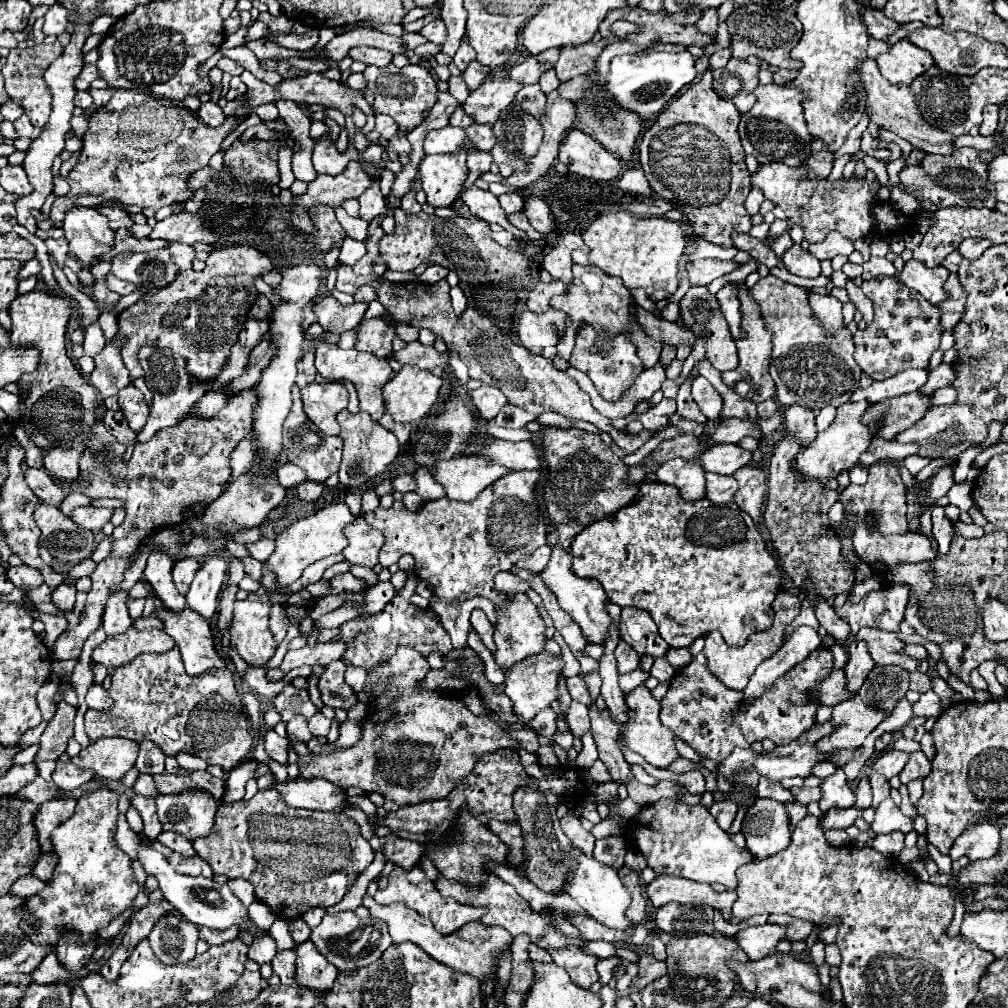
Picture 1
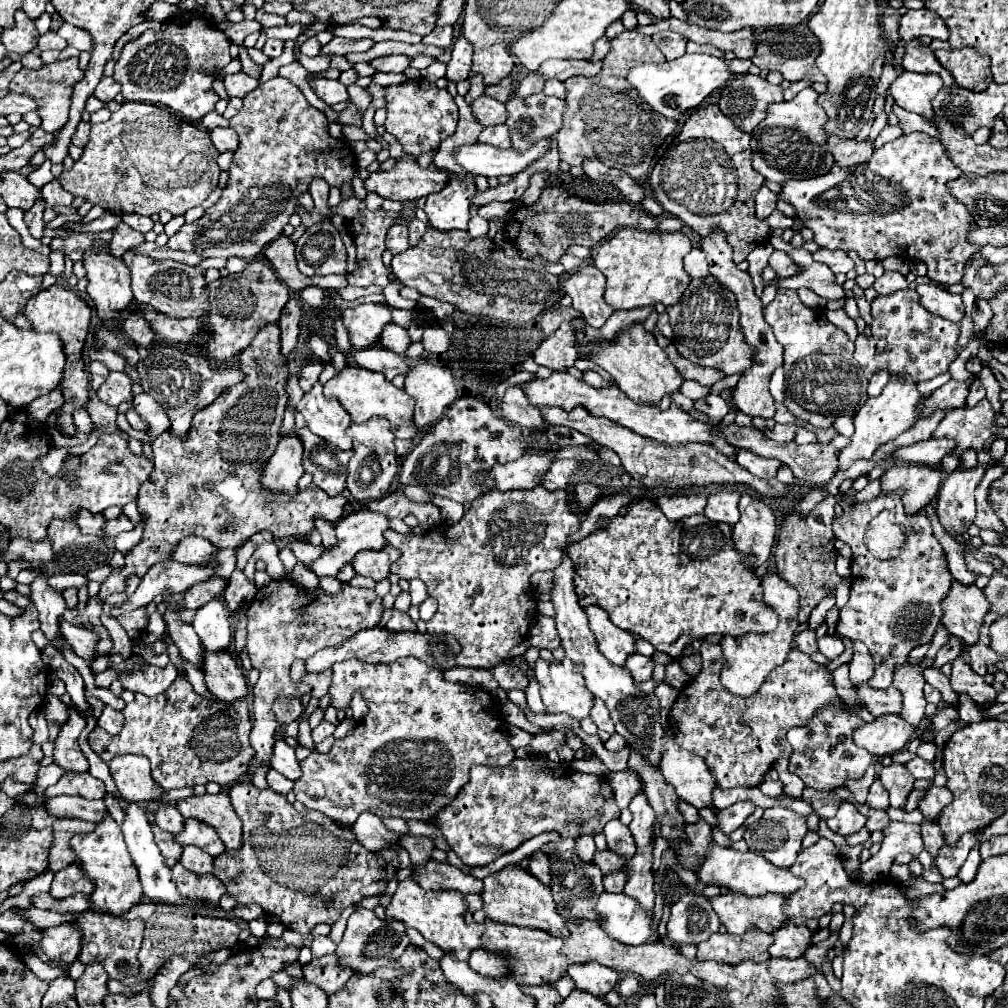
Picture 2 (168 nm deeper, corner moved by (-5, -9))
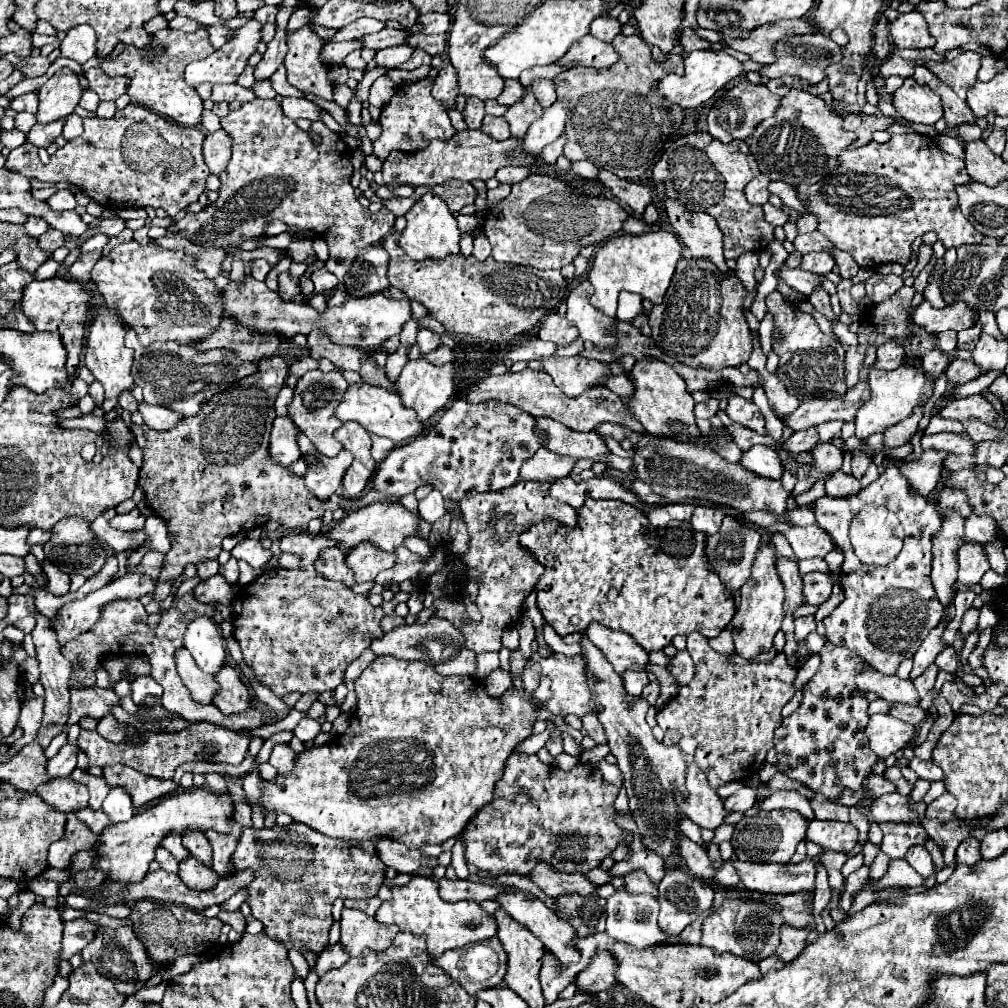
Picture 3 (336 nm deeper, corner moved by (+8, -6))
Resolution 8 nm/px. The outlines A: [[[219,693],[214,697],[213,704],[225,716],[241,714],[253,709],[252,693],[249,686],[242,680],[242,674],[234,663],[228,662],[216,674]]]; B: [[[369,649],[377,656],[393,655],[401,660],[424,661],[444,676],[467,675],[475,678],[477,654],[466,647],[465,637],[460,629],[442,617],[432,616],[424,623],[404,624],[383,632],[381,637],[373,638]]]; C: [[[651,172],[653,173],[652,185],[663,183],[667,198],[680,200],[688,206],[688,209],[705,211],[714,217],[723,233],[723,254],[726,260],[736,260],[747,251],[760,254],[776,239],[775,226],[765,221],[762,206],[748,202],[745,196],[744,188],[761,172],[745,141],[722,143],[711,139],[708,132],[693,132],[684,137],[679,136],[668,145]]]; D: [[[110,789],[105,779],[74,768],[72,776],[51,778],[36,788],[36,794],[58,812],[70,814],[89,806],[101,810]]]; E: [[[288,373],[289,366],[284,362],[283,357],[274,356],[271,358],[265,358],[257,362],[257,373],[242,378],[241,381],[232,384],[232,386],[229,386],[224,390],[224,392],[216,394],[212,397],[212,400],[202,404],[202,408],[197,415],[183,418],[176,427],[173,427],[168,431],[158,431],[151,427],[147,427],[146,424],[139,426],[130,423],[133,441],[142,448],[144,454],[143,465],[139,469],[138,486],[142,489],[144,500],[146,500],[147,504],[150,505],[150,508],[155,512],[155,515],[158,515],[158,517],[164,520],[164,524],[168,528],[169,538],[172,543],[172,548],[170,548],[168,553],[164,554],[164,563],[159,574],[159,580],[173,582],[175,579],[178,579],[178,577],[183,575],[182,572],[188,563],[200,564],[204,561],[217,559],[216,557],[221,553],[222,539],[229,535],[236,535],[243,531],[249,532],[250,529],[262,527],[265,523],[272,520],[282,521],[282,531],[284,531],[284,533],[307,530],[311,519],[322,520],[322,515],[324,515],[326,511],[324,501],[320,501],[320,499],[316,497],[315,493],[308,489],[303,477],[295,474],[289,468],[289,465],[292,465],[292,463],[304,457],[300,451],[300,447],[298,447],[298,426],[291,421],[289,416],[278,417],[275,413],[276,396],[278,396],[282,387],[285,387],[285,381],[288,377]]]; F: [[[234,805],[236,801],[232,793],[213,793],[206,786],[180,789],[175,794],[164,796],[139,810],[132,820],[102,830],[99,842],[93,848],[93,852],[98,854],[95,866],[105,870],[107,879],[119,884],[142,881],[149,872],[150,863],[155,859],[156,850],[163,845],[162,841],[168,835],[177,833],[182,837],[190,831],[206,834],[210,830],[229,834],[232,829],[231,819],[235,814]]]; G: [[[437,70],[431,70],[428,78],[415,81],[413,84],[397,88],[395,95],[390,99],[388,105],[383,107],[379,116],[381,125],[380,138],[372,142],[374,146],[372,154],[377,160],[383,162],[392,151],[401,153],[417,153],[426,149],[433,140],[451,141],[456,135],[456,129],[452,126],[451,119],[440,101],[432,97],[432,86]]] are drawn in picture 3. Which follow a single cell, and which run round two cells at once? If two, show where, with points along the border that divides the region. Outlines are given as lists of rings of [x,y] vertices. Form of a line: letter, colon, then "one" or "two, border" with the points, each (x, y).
A: one
B: one
C: one
D: two, border (71, 777), (81, 782), (87, 788), (89, 805)
E: two, border (277, 416), (273, 420), (270, 429), (268, 451), (273, 460), (288, 467)
F: one
G: one

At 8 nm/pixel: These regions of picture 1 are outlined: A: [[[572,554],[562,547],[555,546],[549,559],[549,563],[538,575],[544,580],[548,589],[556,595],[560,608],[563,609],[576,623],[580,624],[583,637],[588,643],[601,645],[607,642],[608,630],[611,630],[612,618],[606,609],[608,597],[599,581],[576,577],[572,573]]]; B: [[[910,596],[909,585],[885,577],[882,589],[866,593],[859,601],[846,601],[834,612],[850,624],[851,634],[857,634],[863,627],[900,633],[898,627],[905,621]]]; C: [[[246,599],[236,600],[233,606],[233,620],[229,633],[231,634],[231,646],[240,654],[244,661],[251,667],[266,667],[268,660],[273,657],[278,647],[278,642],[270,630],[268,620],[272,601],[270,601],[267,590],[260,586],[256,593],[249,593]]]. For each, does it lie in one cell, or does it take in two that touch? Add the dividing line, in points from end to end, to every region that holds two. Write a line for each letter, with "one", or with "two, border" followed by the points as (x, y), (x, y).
A: one
B: one
C: one

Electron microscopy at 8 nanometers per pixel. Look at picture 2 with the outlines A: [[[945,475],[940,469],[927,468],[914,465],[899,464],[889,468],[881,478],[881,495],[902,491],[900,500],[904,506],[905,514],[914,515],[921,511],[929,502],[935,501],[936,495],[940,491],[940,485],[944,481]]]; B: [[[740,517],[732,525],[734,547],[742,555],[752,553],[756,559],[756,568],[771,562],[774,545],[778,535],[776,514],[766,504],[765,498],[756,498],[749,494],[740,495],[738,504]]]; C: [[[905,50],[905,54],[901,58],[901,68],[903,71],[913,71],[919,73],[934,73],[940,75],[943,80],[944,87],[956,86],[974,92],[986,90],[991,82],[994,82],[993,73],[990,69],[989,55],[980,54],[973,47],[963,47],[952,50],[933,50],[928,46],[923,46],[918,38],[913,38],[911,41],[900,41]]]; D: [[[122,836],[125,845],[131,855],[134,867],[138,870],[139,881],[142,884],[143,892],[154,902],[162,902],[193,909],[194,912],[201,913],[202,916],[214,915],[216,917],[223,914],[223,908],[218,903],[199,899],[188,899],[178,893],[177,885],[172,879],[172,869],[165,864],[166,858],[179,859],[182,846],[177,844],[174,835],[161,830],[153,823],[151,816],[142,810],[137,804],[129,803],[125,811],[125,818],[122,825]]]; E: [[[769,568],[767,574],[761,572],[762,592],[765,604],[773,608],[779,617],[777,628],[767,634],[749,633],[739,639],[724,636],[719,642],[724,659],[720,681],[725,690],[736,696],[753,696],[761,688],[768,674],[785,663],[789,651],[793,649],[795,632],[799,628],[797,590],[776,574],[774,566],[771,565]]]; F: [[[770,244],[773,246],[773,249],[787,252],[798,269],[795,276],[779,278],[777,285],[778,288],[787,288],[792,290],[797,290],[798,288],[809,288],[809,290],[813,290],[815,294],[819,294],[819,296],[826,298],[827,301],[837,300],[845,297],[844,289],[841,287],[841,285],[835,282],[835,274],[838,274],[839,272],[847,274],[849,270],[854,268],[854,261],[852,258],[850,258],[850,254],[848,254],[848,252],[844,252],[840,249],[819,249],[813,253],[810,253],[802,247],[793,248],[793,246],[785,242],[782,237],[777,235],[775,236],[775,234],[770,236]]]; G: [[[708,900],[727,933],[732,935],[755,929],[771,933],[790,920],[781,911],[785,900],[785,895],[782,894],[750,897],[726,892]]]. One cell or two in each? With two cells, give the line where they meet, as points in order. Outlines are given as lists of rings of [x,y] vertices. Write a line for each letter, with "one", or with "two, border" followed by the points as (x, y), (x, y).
A: one
B: one
C: two, border (934, 52), (936, 60), (952, 76), (955, 82)
D: two, border (152, 821), (150, 829), (153, 839), (160, 853), (165, 858)
E: one
F: two, border (812, 253), (811, 256), (814, 259), (824, 263), (835, 273)
G: one

